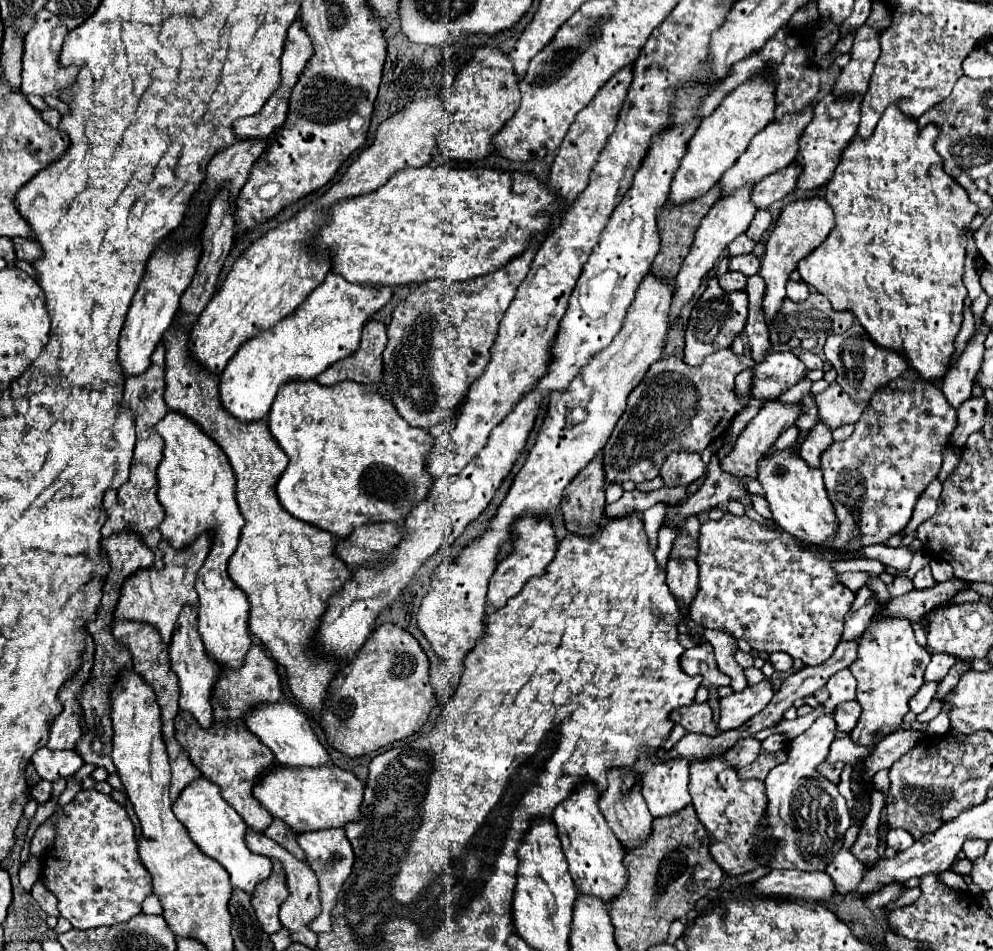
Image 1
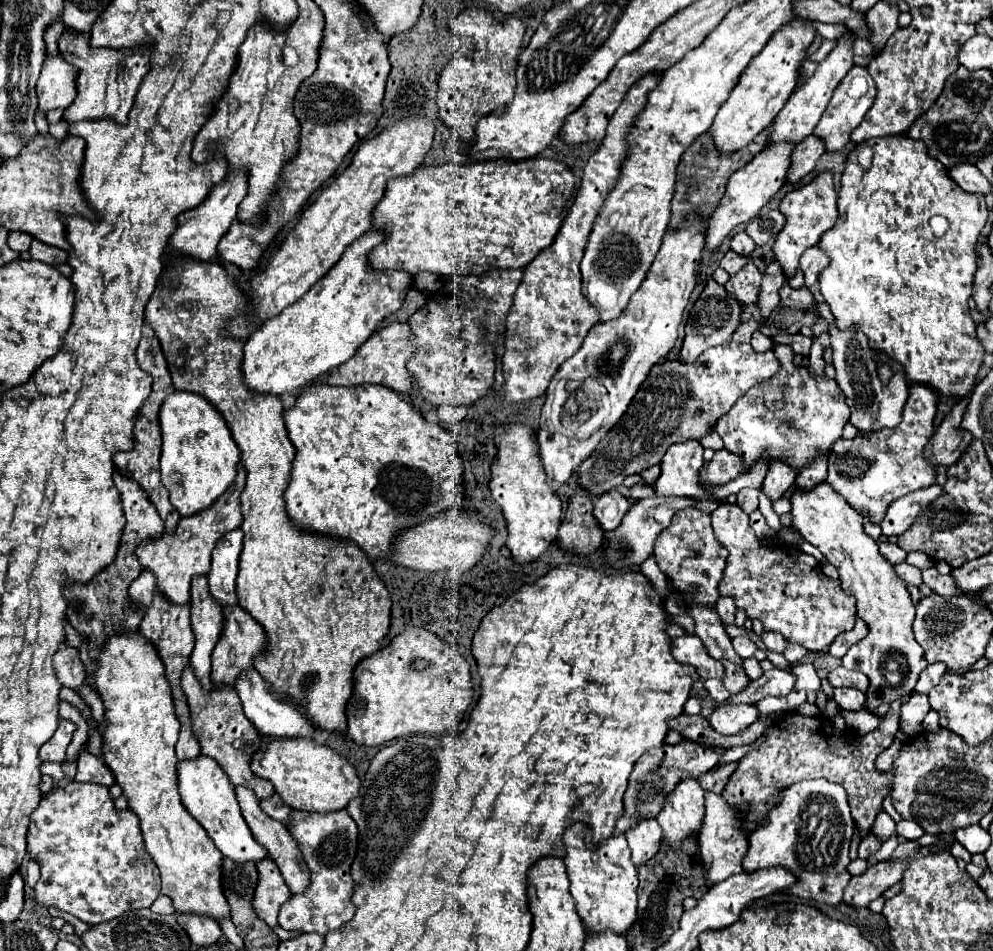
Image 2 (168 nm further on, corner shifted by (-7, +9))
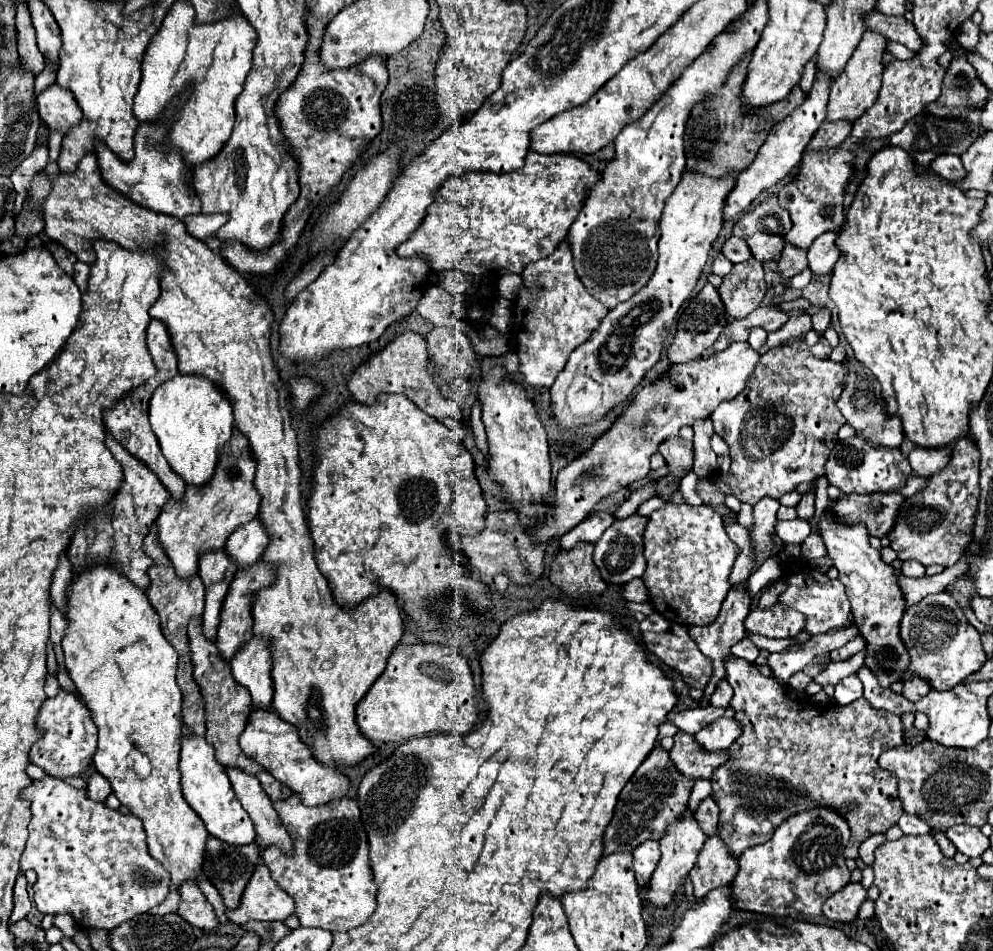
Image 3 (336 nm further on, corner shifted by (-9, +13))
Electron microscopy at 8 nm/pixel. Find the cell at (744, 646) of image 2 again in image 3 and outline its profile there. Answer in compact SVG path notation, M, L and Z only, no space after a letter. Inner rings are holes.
M749 638L739 640L739 642L731 648L731 652L733 652L735 656L739 656L739 658L745 658L747 662L755 662L755 658L759 656L759 650L755 648L755 644L753 644Z

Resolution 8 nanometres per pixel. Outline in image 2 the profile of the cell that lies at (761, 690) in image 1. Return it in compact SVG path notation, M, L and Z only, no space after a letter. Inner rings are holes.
M739 704L739 706L721 706L721 708L717 708L711 714L709 724L719 734L731 736L731 734L739 734L741 730L749 728L755 720L757 720L757 708L753 704Z

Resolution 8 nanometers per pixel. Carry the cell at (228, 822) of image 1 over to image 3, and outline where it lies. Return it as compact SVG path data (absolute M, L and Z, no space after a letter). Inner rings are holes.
M185 736L181 738L181 788L187 804L199 814L199 818L205 822L205 828L211 836L217 836L219 840L233 844L233 846L245 846L255 842L255 828L249 818L249 814L243 810L239 800L233 794L227 770L215 760L213 748L205 742L205 738Z

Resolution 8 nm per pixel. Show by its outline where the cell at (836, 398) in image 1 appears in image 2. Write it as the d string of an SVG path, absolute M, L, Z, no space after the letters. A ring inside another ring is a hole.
M775 346L773 352L781 362L781 370L773 378L761 382L761 386L753 386L745 398L739 398L733 410L717 420L713 430L721 436L725 450L741 454L741 458L749 462L749 470L759 460L767 464L781 460L799 474L799 470L817 456L829 454L833 442L841 438L843 426L849 422L849 406L833 378L813 374L807 366L795 366L795 353L789 346ZM763 406L767 412L761 412Z

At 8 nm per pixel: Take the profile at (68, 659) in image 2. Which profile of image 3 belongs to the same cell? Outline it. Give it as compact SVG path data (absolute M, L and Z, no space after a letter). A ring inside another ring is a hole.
M51 604L51 642L57 646L61 644L63 636L65 636L65 630L67 630L67 620L61 616L61 612Z

